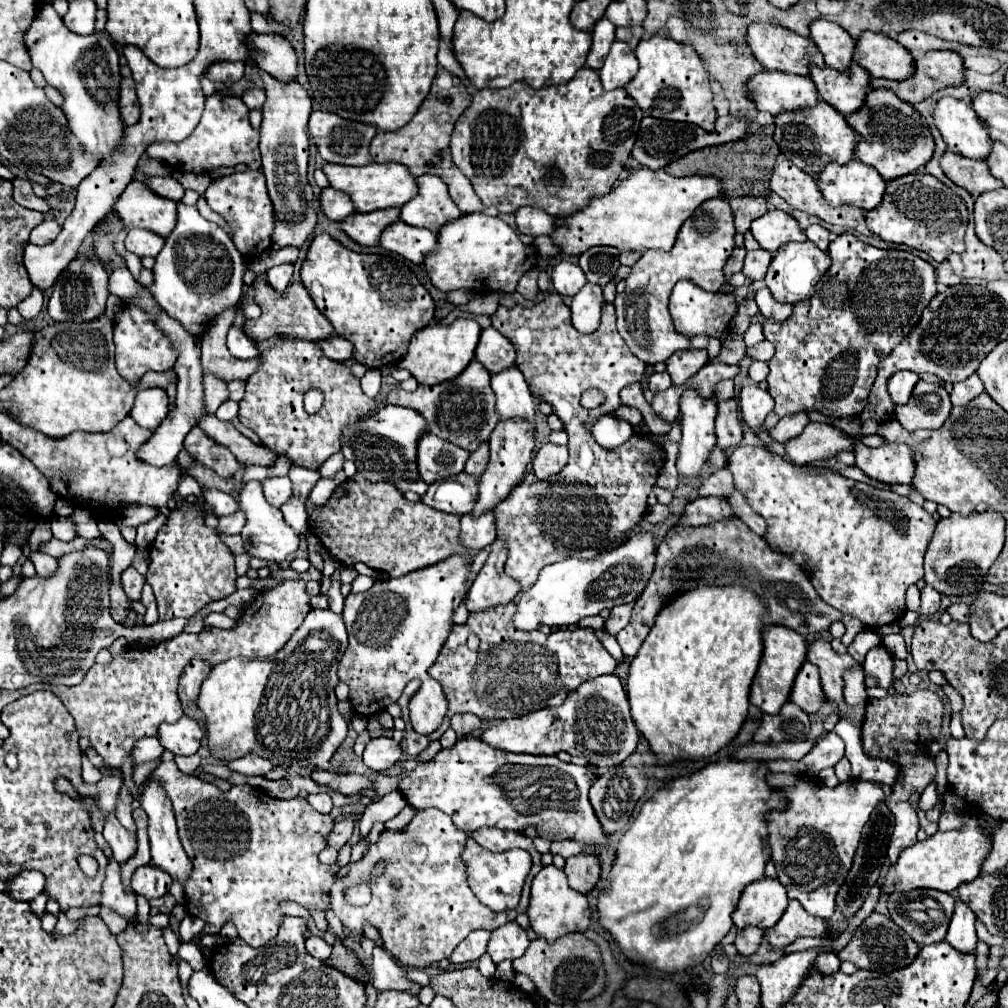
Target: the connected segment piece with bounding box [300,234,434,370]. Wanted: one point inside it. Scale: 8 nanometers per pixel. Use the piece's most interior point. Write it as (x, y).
(377, 305)

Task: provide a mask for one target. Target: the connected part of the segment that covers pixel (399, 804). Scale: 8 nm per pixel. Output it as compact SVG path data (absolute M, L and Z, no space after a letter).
M400 790L384 794L382 798L374 800L370 806L366 806L364 816L360 820L360 840L366 840L374 822L386 822L386 820L394 818L404 806L408 806L408 802L404 800L404 794Z

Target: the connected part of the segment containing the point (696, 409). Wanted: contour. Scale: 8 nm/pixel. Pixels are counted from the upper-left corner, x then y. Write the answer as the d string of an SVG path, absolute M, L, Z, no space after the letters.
M688 388L682 398L680 398L680 426L682 426L682 442L680 442L680 452L678 452L678 474L686 478L698 478L700 470L706 464L706 458L710 450L716 446L716 434L714 434L714 418L718 414L716 400L706 400L700 396L696 388Z

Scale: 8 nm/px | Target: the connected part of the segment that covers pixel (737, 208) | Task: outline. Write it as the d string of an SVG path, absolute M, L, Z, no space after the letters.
M744 196L730 200L734 210L734 224L740 234L750 230L750 222L768 212L768 200L764 196Z

